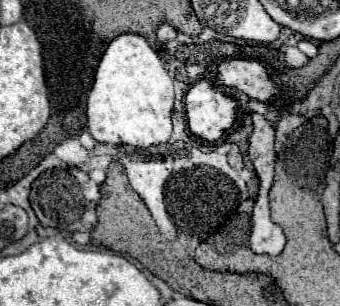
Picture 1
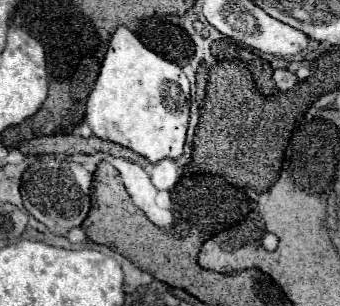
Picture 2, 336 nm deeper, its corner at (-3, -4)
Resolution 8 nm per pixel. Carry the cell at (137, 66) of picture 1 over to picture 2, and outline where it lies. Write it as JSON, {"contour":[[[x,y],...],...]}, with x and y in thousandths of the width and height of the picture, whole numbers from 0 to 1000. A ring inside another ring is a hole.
{"contour":[[[344,88],[250,343],[250,395],[274,435],[409,500],[444,533],[485,513],[526,520],[544,474],[556,343],[556,258],[538,225],[438,167],[374,88]]]}

